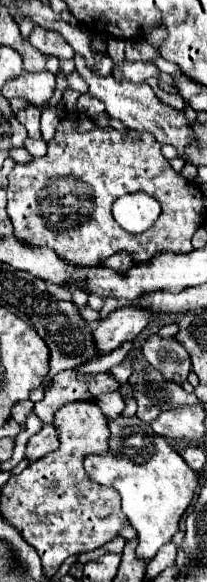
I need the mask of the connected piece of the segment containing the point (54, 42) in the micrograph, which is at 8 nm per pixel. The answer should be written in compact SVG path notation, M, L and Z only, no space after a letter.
M32 30L28 40L34 48L38 48L46 56L54 54L60 60L70 60L75 56L75 52L68 42L60 34L54 34L52 30Z

